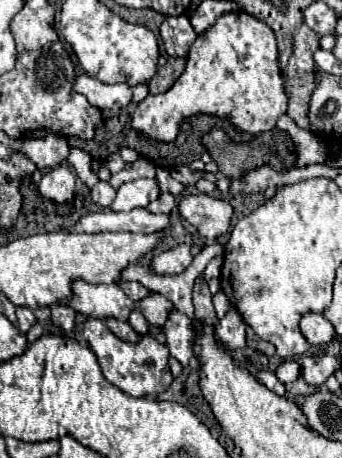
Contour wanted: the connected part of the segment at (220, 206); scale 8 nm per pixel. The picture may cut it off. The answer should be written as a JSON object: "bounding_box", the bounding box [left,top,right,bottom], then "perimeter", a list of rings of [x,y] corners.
{"bounding_box":[178,193,232,239],"perimeter":[[[204,193],[188,195],[180,199],[178,211],[206,239],[218,239],[230,229],[232,205],[226,199],[216,199]]]}

